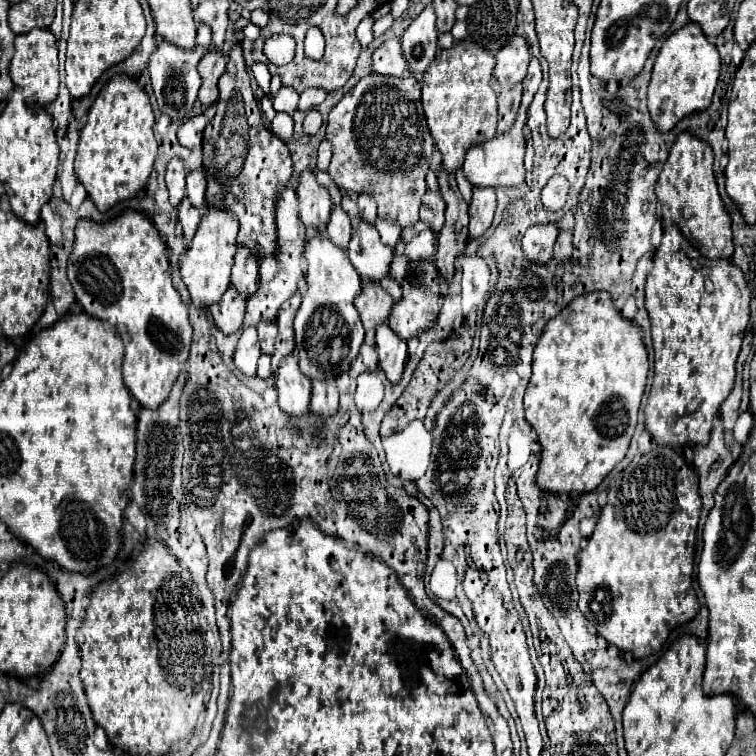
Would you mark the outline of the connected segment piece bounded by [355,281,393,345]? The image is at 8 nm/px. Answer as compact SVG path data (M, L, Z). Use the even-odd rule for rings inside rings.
M369 281L357 295L355 305L357 305L357 311L361 313L361 321L367 331L365 343L375 345L375 327L387 321L393 307L393 297L381 287L381 283Z

